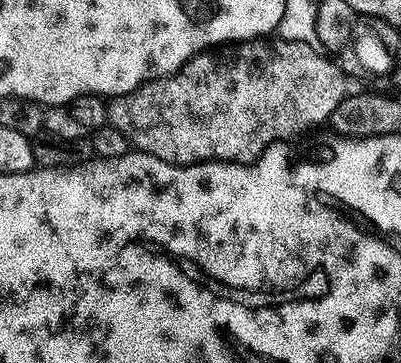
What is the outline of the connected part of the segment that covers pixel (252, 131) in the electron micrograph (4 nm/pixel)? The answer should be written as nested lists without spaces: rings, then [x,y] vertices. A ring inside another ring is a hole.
[[[259,37],[217,48],[216,53],[194,55],[174,75],[152,79],[127,95],[109,100],[109,126],[120,129],[131,148],[169,163],[254,163],[274,143],[289,140],[309,123],[329,120],[348,94],[346,75],[317,46],[279,37]]]

